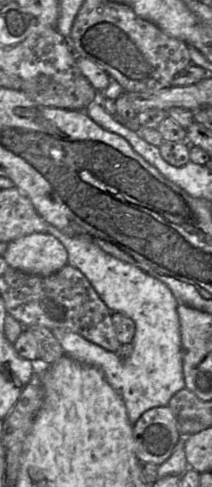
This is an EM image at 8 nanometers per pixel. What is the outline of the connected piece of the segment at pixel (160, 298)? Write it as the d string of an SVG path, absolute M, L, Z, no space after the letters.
M50 224L47 225L47 232L63 244L68 254L68 265L85 275L105 305L113 313L123 313L135 323L133 351L126 359L75 332L62 328L51 329L65 355L85 365L95 366L103 373L106 381L124 401L129 421L134 426L144 412L168 406L171 397L185 388L177 314L179 302L163 282L140 268L113 257L89 240L68 236Z

